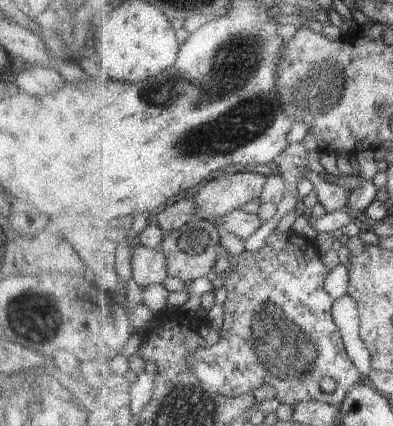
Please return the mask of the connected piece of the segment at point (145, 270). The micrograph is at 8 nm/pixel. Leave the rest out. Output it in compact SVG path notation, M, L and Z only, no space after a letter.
M134 243L132 257L133 287L149 287L165 283L169 271L167 271L167 256L161 248L148 248Z

